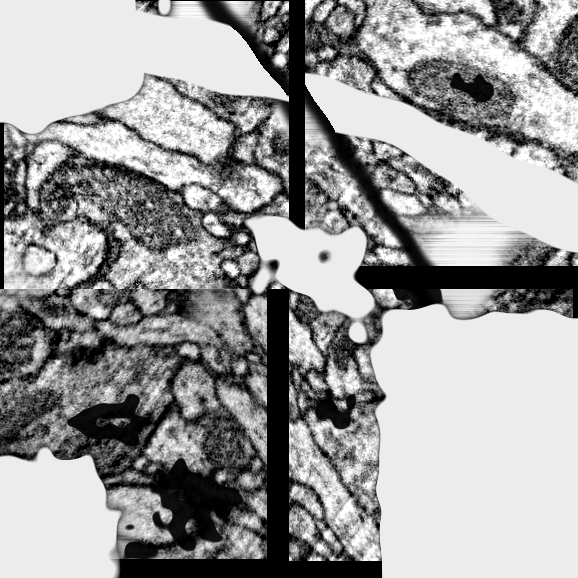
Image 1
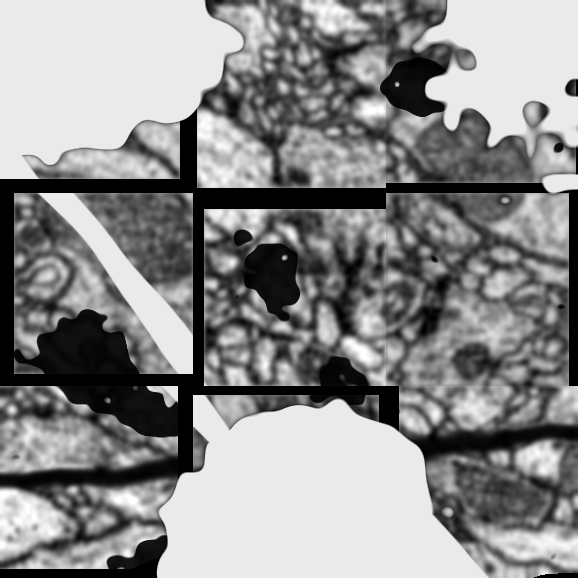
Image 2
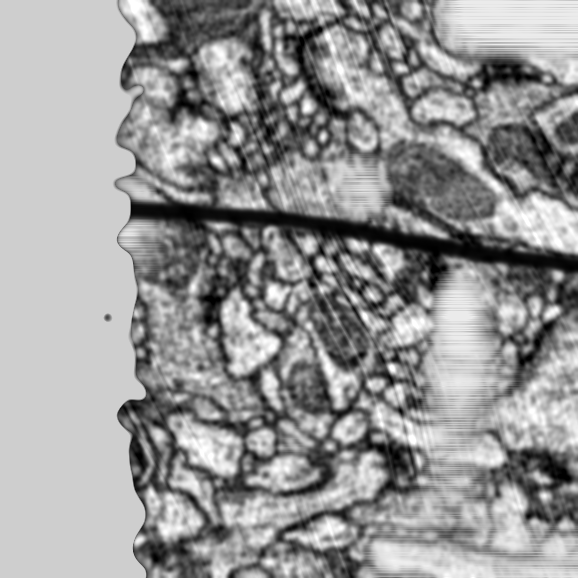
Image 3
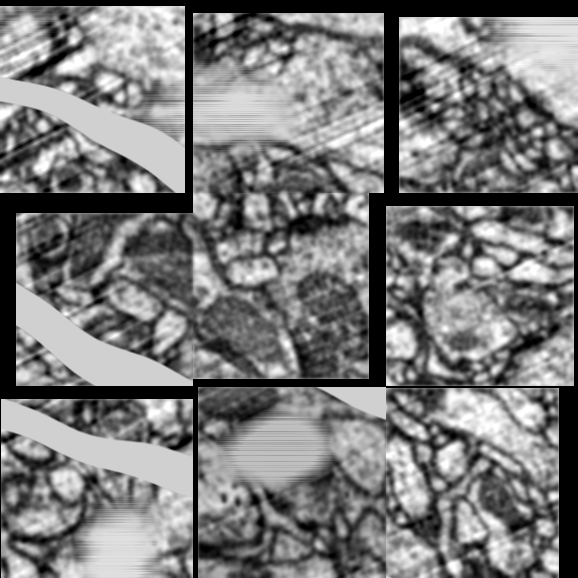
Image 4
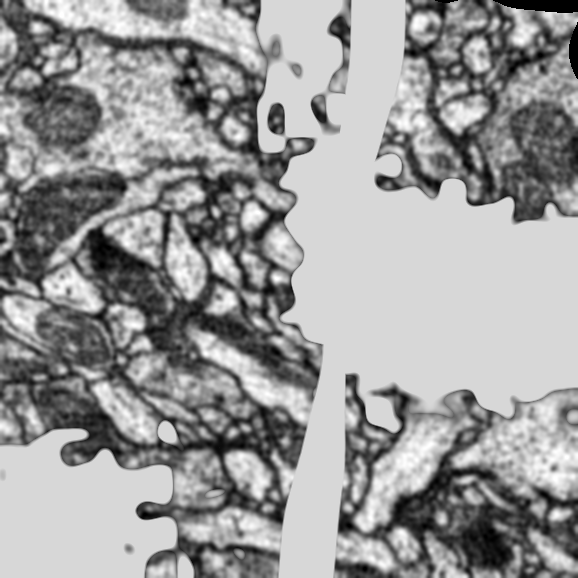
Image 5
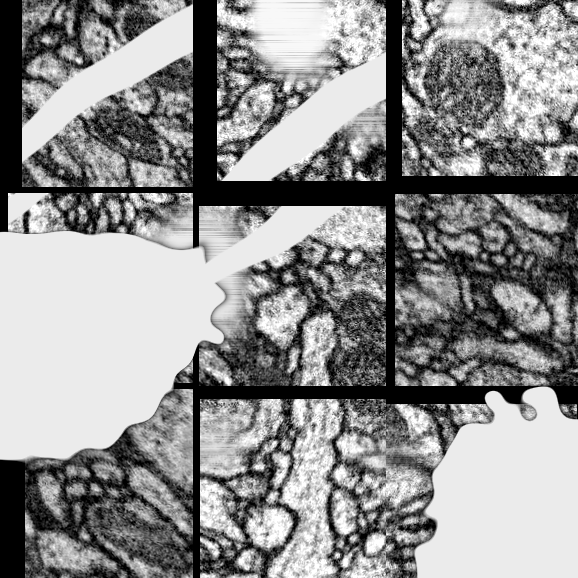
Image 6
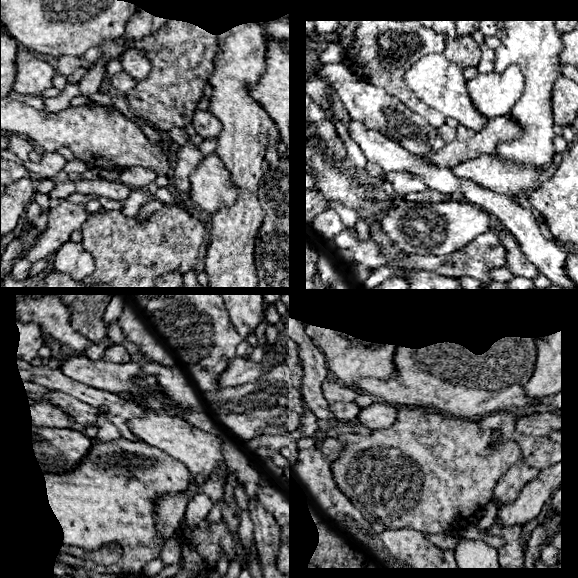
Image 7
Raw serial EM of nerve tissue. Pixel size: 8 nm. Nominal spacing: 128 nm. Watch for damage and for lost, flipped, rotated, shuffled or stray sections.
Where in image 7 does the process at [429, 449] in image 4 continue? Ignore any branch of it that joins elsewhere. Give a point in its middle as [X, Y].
[284, 399]

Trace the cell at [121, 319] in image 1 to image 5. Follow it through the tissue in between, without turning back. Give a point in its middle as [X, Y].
[123, 322]

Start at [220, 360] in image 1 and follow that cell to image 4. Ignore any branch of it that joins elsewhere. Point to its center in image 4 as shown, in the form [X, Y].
[162, 260]

